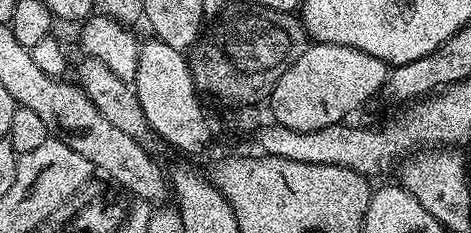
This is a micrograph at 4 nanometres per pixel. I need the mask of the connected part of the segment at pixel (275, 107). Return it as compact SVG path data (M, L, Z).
M309 43L302 58L278 78L270 97L271 119L299 132L343 124L351 112L381 95L389 71L389 65L360 50L337 44Z

